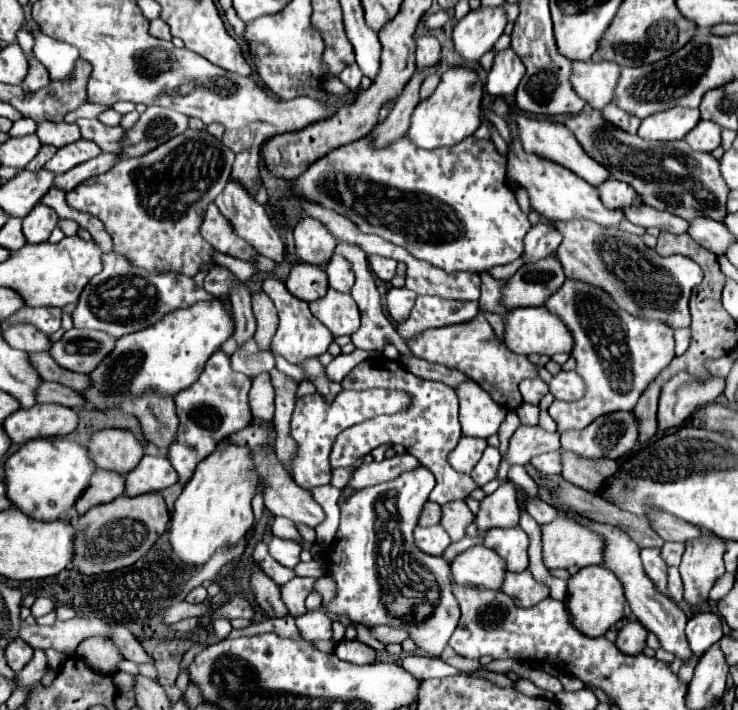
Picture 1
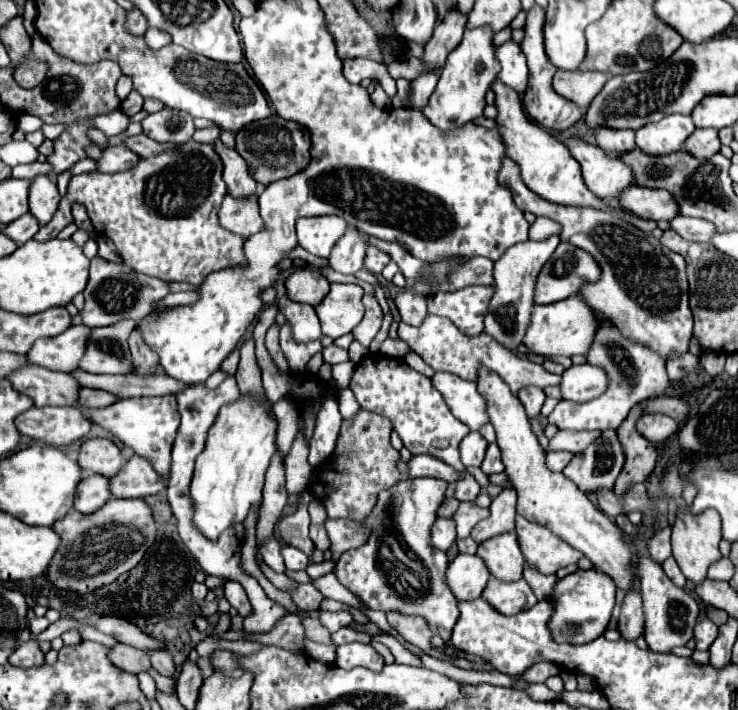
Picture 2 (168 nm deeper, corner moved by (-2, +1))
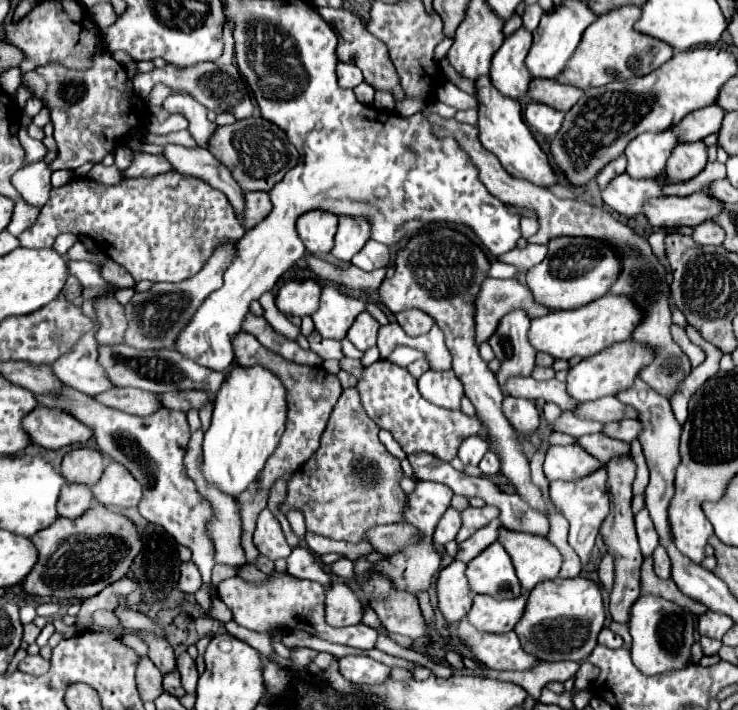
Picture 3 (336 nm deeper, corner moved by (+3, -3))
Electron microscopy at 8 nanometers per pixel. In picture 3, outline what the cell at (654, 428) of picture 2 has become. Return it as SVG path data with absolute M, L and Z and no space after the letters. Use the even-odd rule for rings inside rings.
M616 420L616 422L608 422L604 424L602 428L602 434L610 436L610 438L616 438L616 440L622 440L622 442L632 442L638 432L640 432L640 422L638 420Z

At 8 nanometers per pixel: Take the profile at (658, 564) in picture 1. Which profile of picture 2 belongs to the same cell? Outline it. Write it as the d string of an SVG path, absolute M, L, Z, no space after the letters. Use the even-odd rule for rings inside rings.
M649 554L639 556L637 560L637 576L641 584L643 608L645 608L645 634L649 650L653 652L669 652L675 646L685 646L693 638L693 626L697 622L699 606L695 598L691 598L683 588L675 586L663 572L661 564L651 560Z

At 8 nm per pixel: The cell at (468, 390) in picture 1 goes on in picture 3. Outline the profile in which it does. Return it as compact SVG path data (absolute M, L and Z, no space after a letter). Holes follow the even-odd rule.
M428 370L418 378L418 388L428 402L448 410L458 410L460 398L464 396L464 388L460 380L454 376L454 370L450 372Z

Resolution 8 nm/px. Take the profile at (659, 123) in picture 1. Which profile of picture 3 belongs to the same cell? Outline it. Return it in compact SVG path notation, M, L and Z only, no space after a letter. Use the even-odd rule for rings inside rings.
M672 130L658 134L640 134L626 148L626 174L632 178L656 178L664 172L678 138Z

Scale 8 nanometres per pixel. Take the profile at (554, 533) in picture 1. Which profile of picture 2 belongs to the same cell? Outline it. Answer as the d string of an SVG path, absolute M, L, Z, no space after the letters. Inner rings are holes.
M517 516L517 536L521 552L529 566L535 566L543 574L555 574L559 568L577 564L583 554L555 536L543 524Z

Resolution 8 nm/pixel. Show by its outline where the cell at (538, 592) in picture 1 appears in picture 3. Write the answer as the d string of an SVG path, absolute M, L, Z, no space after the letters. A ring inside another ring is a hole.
M476 594L466 620L480 632L510 632L514 624L522 618L524 606L524 596L498 602L490 596Z

